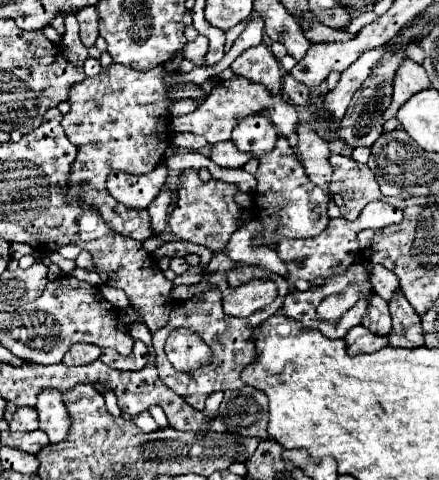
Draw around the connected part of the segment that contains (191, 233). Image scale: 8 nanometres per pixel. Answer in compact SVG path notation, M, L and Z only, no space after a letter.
M185 170L183 176L179 178L179 186L177 186L179 198L177 198L175 210L169 216L169 226L179 240L207 246L217 254L215 272L221 272L221 270L227 272L229 268L235 266L235 262L229 260L225 254L225 244L229 242L229 236L237 230L237 218L241 216L241 208L233 200L235 192L237 192L235 184L227 184L221 180L201 182L195 170Z

